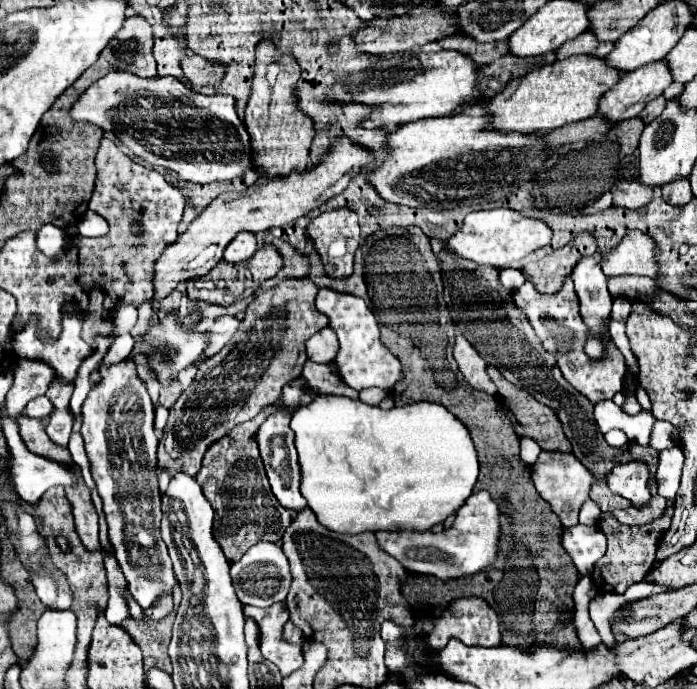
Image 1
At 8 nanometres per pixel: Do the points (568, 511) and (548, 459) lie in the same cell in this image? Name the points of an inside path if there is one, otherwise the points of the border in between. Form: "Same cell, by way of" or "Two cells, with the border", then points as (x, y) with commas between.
Same cell, by way of (564, 485)

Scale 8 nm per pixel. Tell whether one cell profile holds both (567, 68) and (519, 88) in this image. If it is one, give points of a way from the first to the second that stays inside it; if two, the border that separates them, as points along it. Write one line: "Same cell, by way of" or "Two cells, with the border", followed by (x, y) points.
Same cell, by way of (557, 83)

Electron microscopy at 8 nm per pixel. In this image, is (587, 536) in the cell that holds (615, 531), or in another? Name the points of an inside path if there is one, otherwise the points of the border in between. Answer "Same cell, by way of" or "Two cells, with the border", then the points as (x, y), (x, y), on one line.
Two cells, with the border (591, 577), (594, 565), (608, 553), (607, 537), (597, 526)

